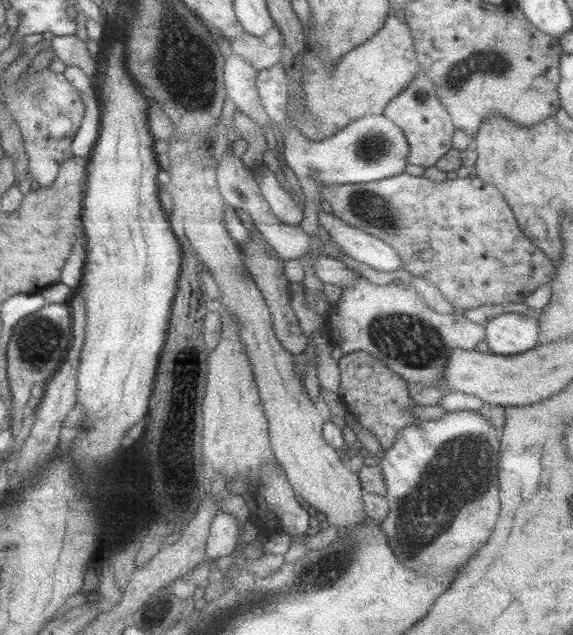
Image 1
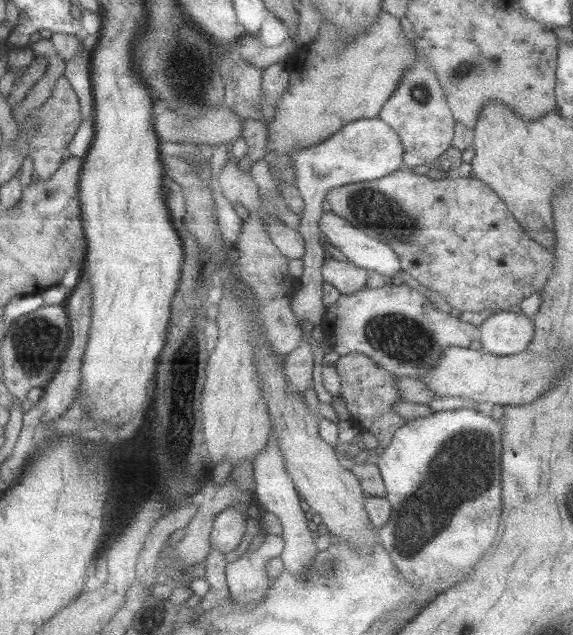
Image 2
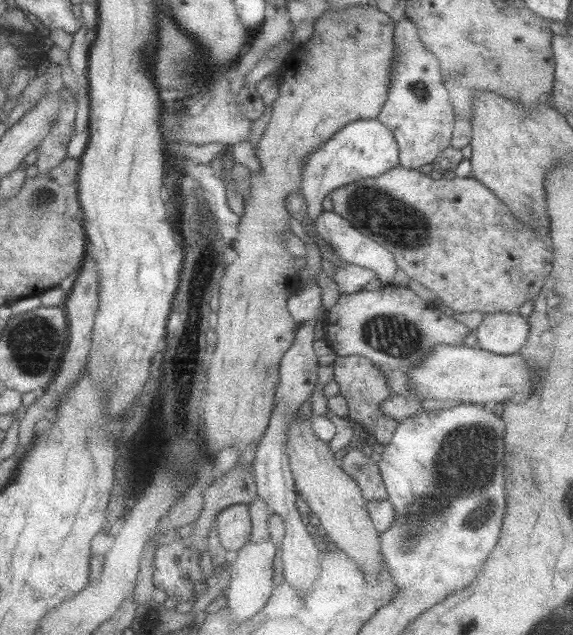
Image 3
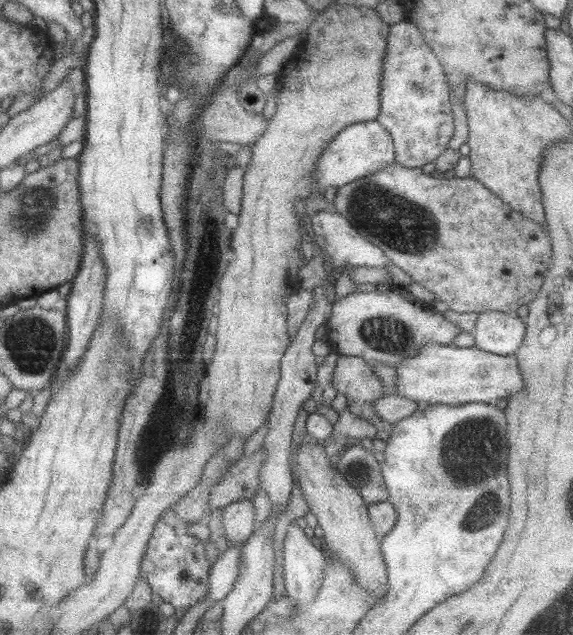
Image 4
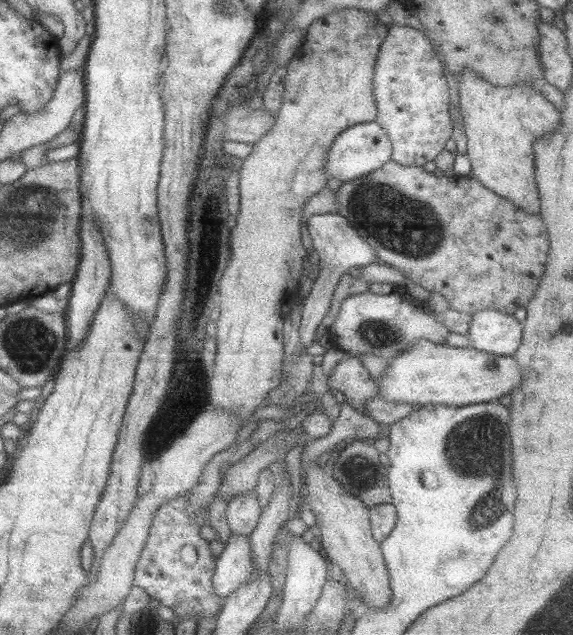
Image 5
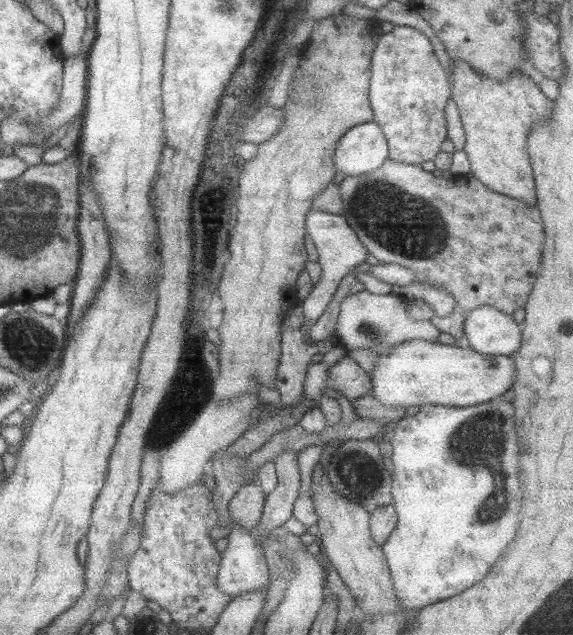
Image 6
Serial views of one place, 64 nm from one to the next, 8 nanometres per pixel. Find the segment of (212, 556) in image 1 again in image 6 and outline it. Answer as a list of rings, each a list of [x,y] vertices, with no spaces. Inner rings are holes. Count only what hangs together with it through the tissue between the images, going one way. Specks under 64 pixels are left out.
[[[258,482],[244,486],[232,501],[233,518],[242,528],[254,530],[265,516],[267,498]]]

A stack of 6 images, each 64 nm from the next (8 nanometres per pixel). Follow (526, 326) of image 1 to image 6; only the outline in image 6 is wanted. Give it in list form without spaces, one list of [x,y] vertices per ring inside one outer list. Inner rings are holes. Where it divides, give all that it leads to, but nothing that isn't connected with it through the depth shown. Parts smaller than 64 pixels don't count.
[[[488,305],[470,310],[464,320],[464,334],[480,354],[510,356],[522,344],[522,329],[513,315]]]

